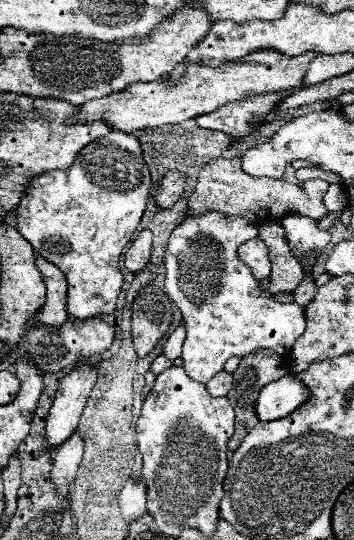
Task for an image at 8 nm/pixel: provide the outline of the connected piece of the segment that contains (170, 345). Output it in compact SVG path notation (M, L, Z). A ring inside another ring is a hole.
M180 325L180 327L168 337L168 341L166 341L166 345L164 345L164 355L166 355L170 361L174 361L174 359L180 357L184 339L186 339L186 329L184 329L184 325Z

